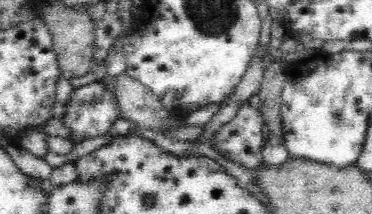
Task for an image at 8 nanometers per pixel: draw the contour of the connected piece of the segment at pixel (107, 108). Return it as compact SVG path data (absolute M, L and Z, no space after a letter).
M105 80L95 81L73 89L73 92L69 94L69 100L65 102L62 122L63 127L68 131L67 140L74 146L85 140L107 135L117 120L121 119L121 109L117 104L114 91L108 88L108 85Z

